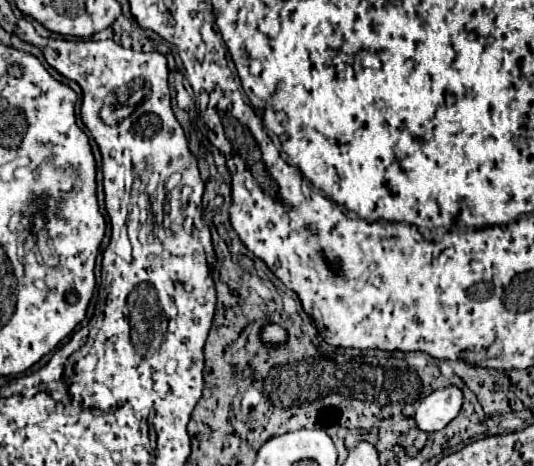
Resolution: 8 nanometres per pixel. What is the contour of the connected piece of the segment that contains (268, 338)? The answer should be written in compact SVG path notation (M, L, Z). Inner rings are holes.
M268 324L262 330L262 340L268 342L268 344L278 344L278 342L286 340L286 332L280 326L276 326L276 324Z

